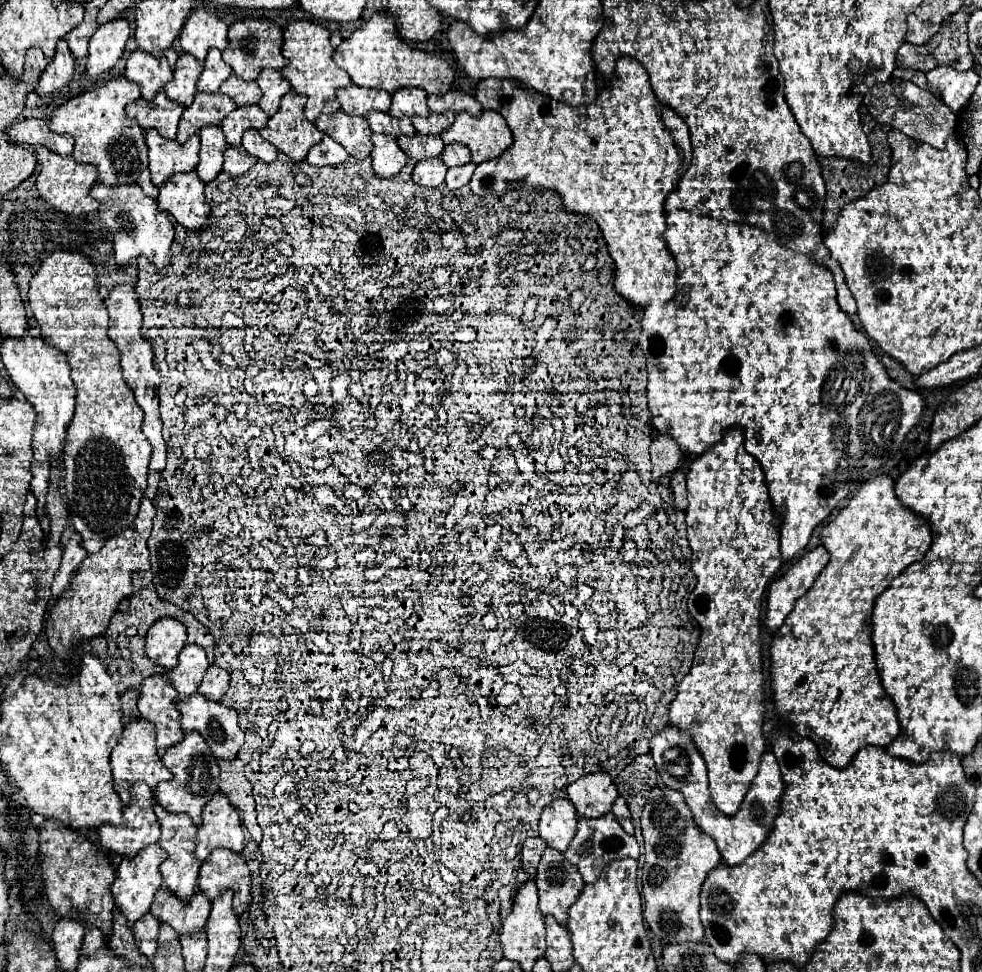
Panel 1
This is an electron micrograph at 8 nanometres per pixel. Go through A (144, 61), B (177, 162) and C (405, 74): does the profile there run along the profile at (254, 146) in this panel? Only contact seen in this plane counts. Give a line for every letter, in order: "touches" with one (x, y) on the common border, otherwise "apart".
A: apart
B: apart
C: apart

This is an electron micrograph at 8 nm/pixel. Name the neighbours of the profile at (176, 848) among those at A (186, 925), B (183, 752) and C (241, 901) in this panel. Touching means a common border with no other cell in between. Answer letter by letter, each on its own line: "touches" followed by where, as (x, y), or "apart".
A: touches (177, 898)
B: touches (176, 812)
C: touches (198, 876)

